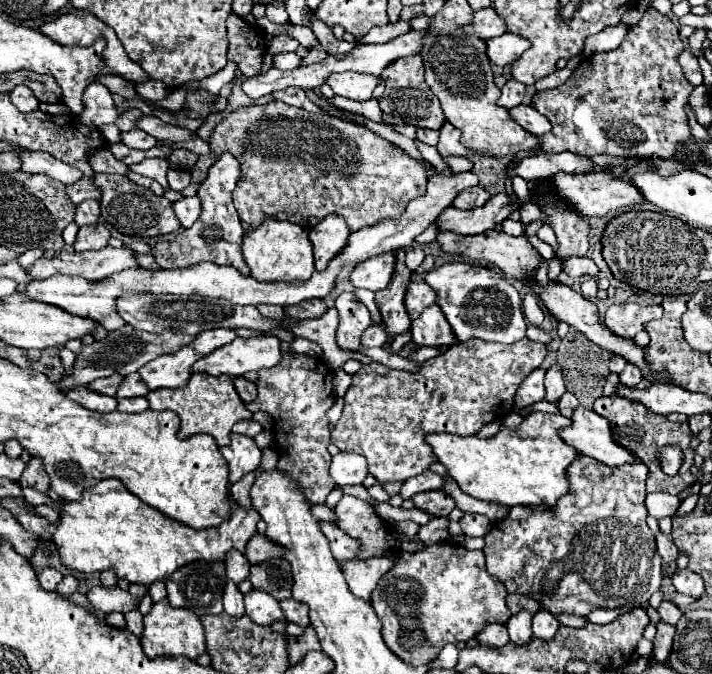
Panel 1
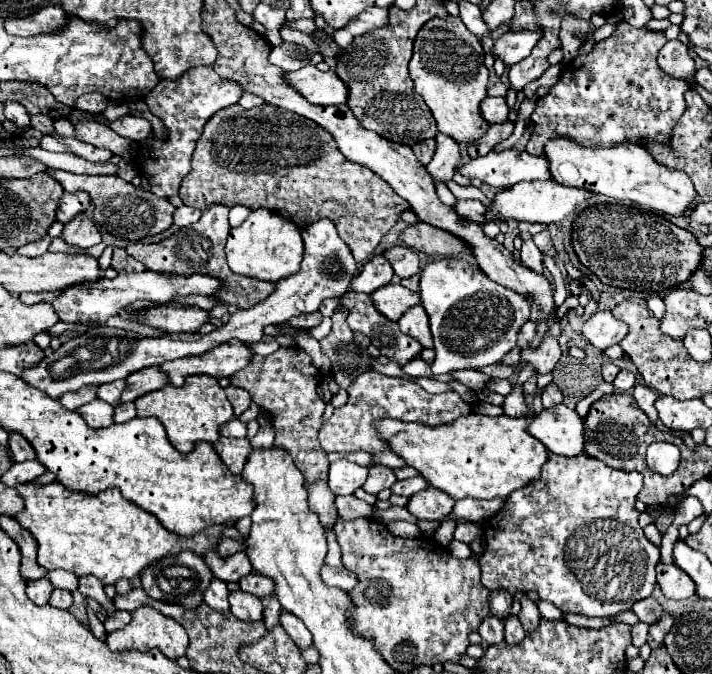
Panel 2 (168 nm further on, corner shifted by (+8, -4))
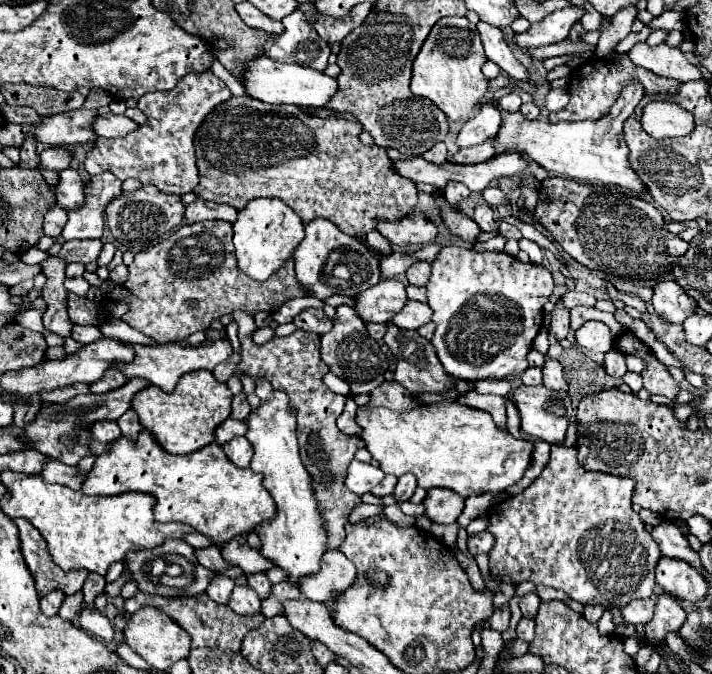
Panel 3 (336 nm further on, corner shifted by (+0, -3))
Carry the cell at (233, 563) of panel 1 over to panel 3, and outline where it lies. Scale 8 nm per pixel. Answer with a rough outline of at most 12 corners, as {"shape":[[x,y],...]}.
{"shape":[[241,535],[221,547],[231,567],[247,575],[269,571],[273,561]]}

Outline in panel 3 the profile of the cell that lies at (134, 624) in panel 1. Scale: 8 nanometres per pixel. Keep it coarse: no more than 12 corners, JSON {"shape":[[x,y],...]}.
{"shape":[[89,573],[81,589],[83,601],[93,605],[103,593],[105,577]]}

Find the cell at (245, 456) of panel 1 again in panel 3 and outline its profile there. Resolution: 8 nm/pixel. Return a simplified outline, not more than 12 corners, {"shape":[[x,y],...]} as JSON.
{"shape":[[245,437],[225,443],[223,451],[237,467],[249,467],[253,447]]}

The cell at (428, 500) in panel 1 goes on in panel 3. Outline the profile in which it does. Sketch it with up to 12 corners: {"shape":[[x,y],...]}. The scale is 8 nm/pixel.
{"shape":[[429,489],[423,503],[435,523],[455,523],[465,499],[449,489]]}

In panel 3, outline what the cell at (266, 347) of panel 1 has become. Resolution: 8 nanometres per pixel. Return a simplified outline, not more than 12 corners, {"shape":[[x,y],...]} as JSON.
{"shape":[[227,339],[201,345],[139,345],[127,379],[141,377],[169,393],[179,377],[233,353]]}

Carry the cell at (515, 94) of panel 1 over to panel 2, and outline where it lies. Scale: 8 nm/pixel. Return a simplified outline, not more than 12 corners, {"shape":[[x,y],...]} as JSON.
{"shape":[[487,96],[481,114],[491,124],[505,122],[509,116],[507,98]]}

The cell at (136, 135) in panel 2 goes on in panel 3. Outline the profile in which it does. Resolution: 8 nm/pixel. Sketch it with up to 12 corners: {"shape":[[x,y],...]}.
{"shape":[[97,115],[97,137],[125,137],[137,123],[125,115]]}

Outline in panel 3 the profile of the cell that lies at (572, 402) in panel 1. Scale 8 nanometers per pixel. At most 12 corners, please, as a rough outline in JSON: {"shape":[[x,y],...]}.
{"shape":[[549,355],[543,363],[543,385],[567,391],[561,363]]}

